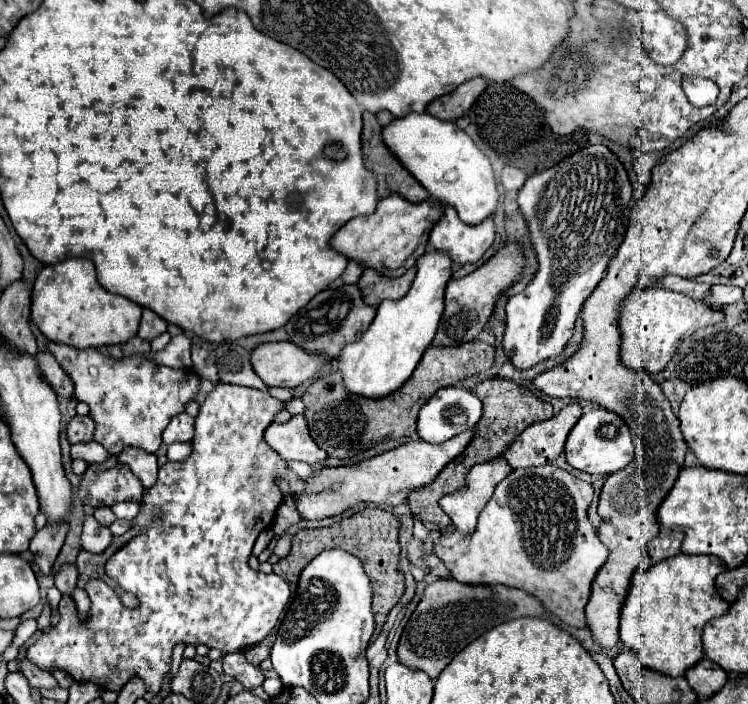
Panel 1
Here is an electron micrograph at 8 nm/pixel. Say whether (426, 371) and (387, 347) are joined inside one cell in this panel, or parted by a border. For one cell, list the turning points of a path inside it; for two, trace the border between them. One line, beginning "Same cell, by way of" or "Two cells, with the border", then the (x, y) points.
Two cells, with the border (365, 398), (373, 400), (386, 398), (404, 387), (407, 380), (413, 375), (415, 368), (419, 365), (425, 350), (431, 345)

